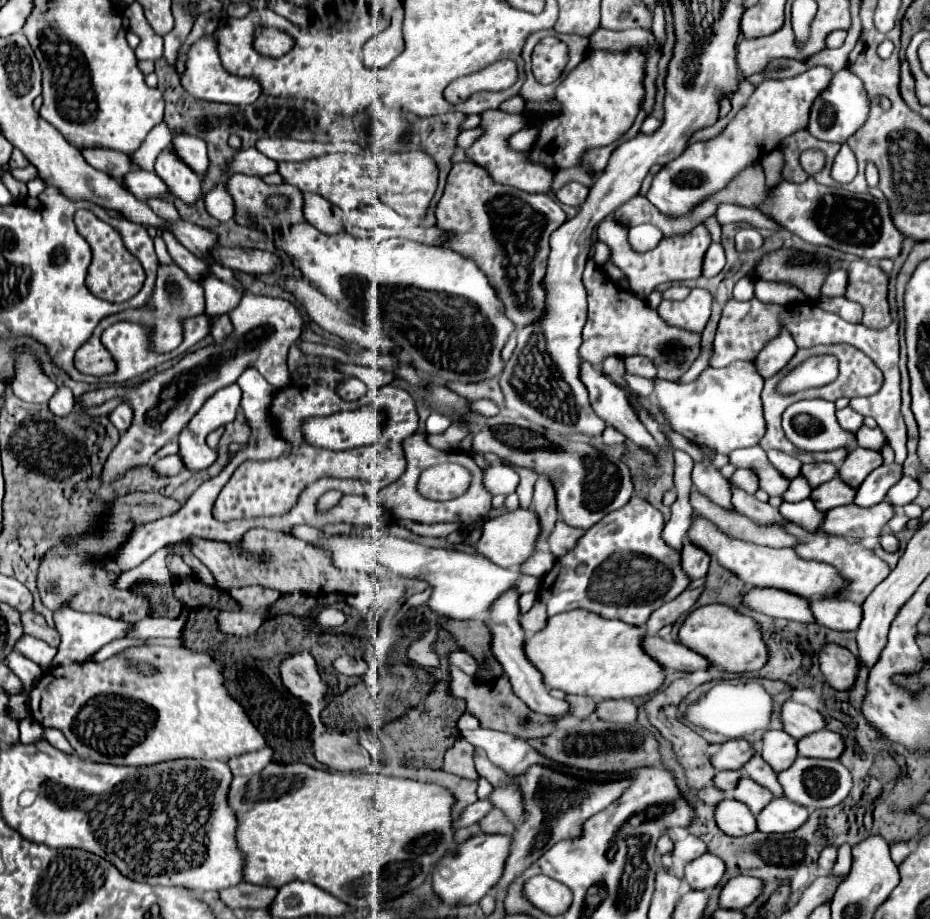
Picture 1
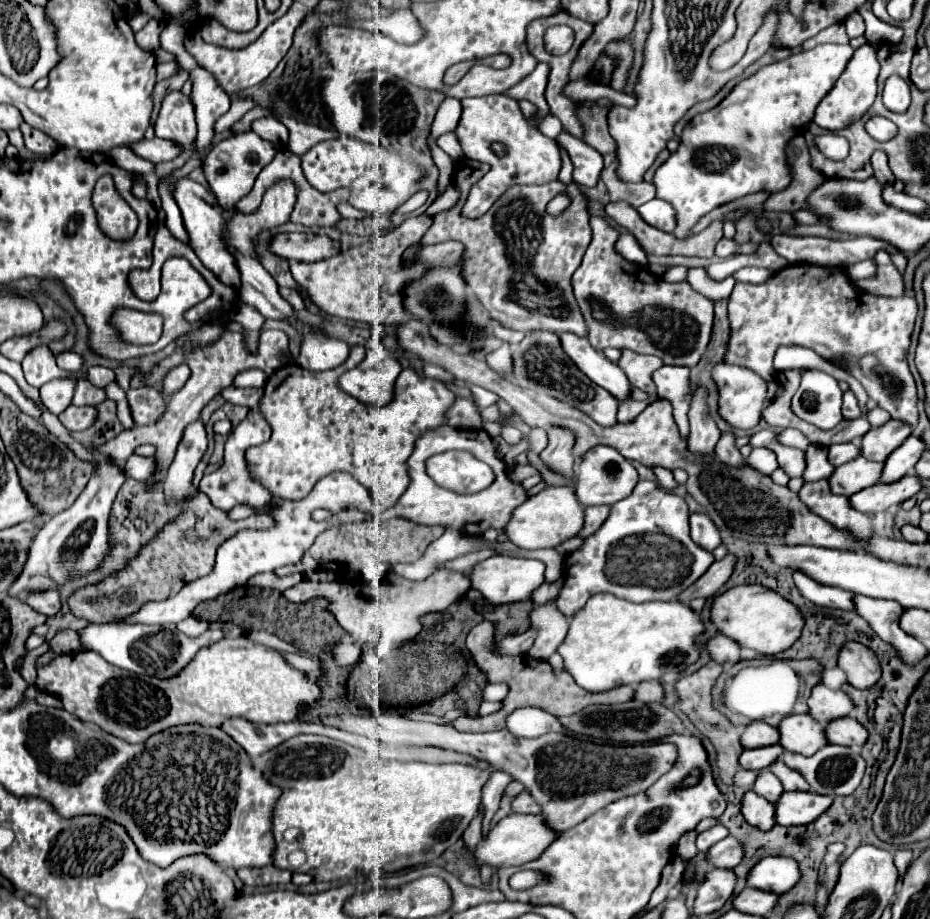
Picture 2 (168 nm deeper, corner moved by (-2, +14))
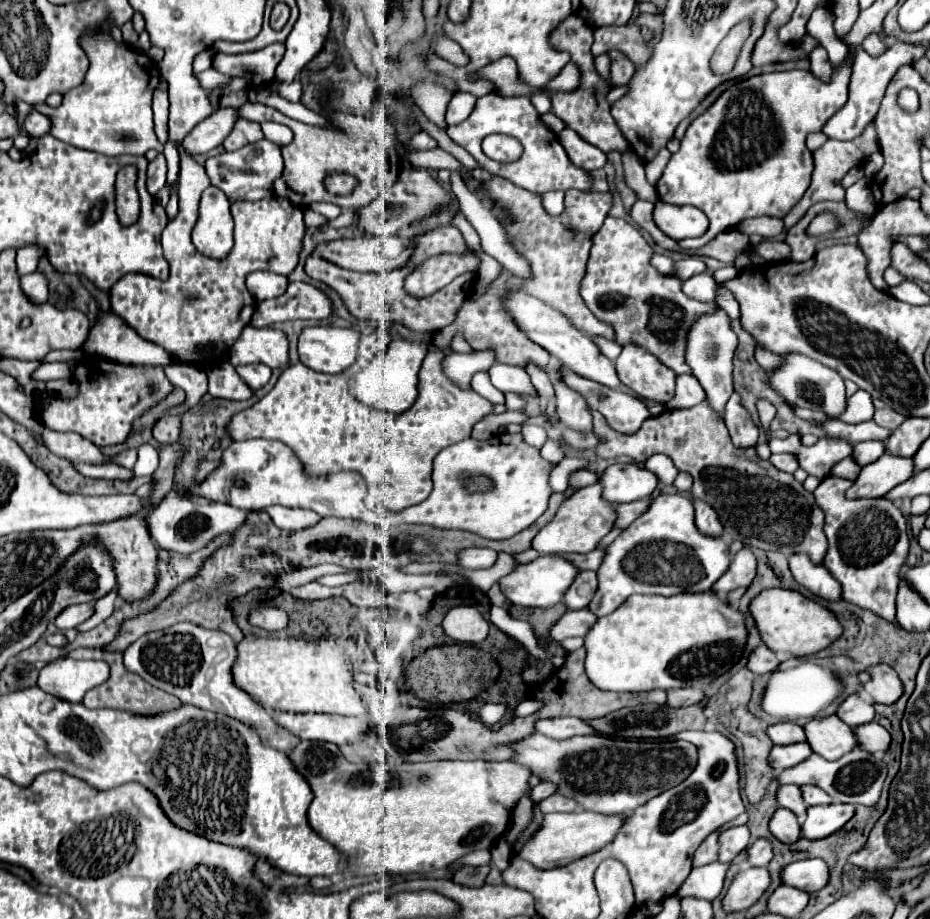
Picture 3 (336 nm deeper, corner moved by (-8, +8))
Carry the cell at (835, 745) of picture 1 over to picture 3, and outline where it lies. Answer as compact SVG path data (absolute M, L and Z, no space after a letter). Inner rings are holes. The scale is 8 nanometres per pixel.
M868 722L864 726L858 726L856 736L860 738L860 746L864 746L864 750L868 750L872 754L874 752L886 752L890 742L892 742L890 732L876 722Z

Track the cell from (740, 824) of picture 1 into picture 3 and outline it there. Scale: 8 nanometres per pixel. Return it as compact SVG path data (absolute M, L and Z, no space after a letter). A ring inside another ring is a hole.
M778 808L776 810L776 814L770 820L770 832L780 842L786 842L786 844L794 844L802 836L802 830L800 830L796 814L792 814L786 808Z

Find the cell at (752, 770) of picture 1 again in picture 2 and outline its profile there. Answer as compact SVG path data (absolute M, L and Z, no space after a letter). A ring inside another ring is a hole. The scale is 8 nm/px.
M778 758L778 762L770 764L770 770L772 770L774 776L778 776L778 780L780 780L782 786L784 786L784 790L808 790L808 788L810 788L810 786L804 782L804 778L802 778L798 772L790 770L780 758Z

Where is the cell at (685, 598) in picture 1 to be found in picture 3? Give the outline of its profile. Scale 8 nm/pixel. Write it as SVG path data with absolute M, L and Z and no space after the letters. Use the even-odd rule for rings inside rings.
M742 548L730 568L726 570L724 576L718 578L718 582L712 586L712 590L716 590L718 594L728 594L732 592L734 588L740 588L740 586L750 586L750 582L756 578L756 556L750 552L750 548Z

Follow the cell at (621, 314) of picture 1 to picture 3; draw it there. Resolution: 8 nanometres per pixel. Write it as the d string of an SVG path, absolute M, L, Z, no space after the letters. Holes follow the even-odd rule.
M608 216L592 238L588 272L582 280L580 294L596 318L614 326L618 344L636 342L676 374L692 374L690 366L684 362L688 326L692 326L702 312L712 312L716 304L702 304L688 298L682 292L682 280L662 276L650 264L652 256L652 246L632 224Z

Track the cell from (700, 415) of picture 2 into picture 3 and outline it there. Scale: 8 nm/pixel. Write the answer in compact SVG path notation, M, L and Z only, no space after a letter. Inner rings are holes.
M718 306L710 314L702 314L696 318L696 322L688 330L686 338L686 362L692 368L692 374L698 378L698 382L706 390L708 404L718 412L724 414L724 406L734 392L734 380L732 380L732 358L734 350L738 346L738 338L732 332L728 314Z

